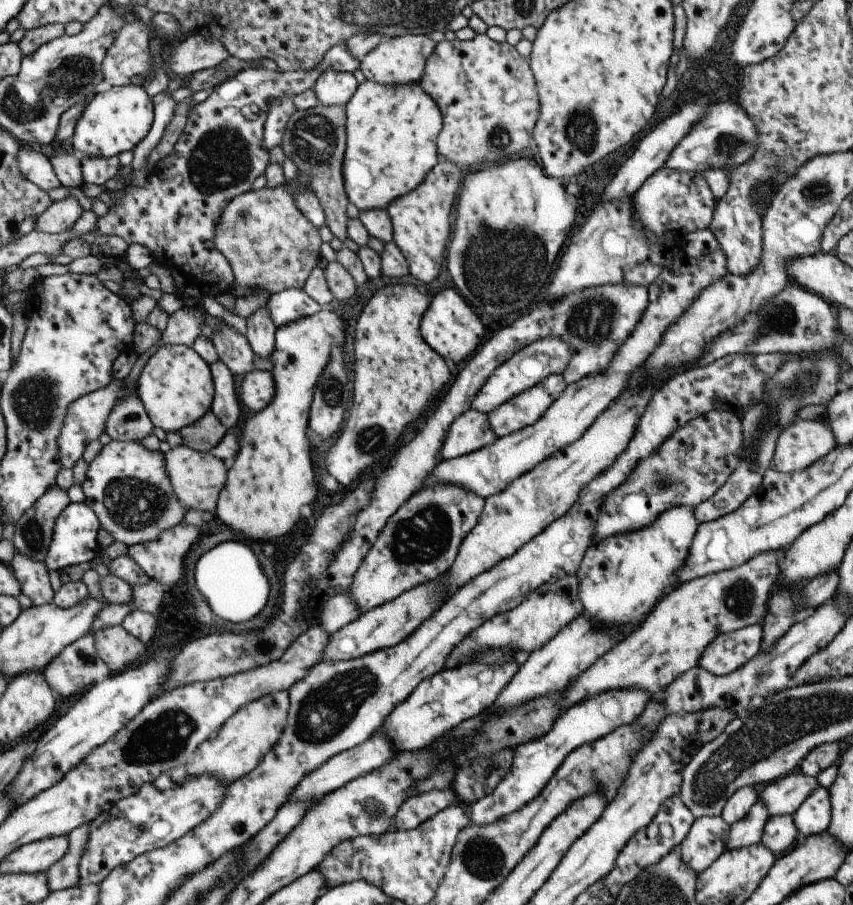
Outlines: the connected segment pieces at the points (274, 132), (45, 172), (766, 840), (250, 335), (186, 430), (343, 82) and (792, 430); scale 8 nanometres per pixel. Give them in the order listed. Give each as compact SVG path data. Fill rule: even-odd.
M291 98L271 100L271 106L269 106L268 114L263 124L263 136L261 136L263 148L267 152L279 145L281 136L283 136L283 128L285 128L289 116L294 111L295 108L291 104Z
M17 148L15 162L17 162L17 170L21 172L21 176L35 184L42 192L60 188L60 183L53 174L48 158L40 154L36 149Z
M791 815L770 816L763 826L760 843L771 850L771 854L781 856L794 846L796 836L797 828L793 826Z
M267 306L258 308L245 318L245 337L251 351L259 358L268 359L273 352L275 324Z
M208 409L197 422L187 424L176 431L181 438L181 445L193 451L208 453L225 434L223 424Z
M331 68L323 70L315 80L311 90L317 98L317 105L344 106L355 92L358 83L349 72L333 72Z
M793 420L775 441L771 466L780 473L794 473L806 469L823 458L836 445L829 424Z

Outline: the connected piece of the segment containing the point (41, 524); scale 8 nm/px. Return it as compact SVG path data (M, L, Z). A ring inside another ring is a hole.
M55 484L49 486L30 508L27 508L26 512L23 512L17 521L13 524L15 528L15 534L11 538L14 550L17 550L19 554L23 556L29 556L33 560L44 561L44 557L47 555L47 546L51 542L51 530L53 530L53 524L57 520L57 516L61 514L61 510L68 504L66 492L58 488Z

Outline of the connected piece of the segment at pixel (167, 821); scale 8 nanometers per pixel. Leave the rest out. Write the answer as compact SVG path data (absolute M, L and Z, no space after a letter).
M207 774L199 778L187 778L169 790L155 790L151 783L145 783L139 791L128 798L120 799L107 811L99 812L87 824L87 848L78 863L79 881L99 884L111 868L126 864L149 850L163 848L186 834L197 824L205 822L224 797L229 784L213 780Z

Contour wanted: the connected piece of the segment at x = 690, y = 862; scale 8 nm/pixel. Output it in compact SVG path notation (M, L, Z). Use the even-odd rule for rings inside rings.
M720 817L694 819L677 850L683 862L695 873L700 873L725 851L727 828Z

